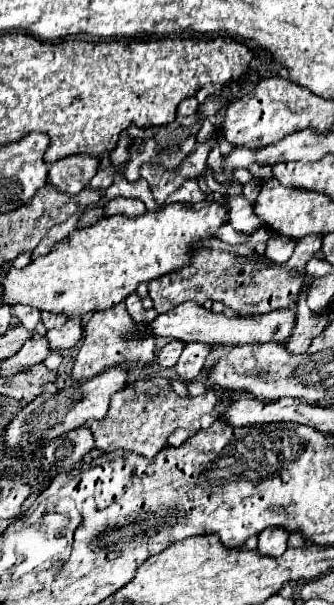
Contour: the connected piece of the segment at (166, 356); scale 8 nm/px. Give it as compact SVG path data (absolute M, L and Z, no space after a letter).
M168 341L168 343L160 349L160 353L158 353L158 357L156 357L156 363L158 363L160 367L172 367L174 361L178 361L182 349L184 349L184 341Z

